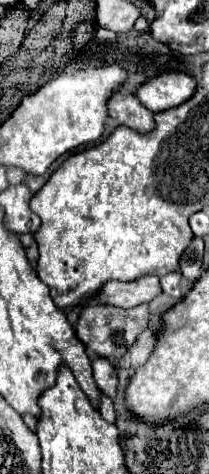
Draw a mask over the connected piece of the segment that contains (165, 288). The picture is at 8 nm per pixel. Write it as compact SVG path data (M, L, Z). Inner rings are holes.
M170 272L164 278L160 278L162 282L162 292L174 298L182 298L182 290L180 290L180 280L182 280L182 272Z

